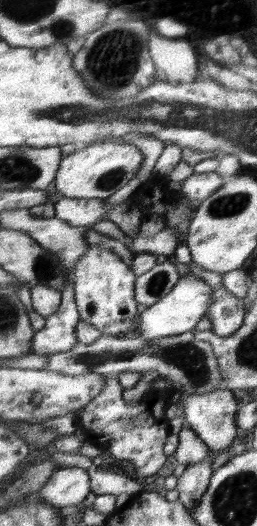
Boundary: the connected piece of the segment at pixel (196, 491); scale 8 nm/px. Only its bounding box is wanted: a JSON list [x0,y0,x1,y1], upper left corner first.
[175,450,222,510]

